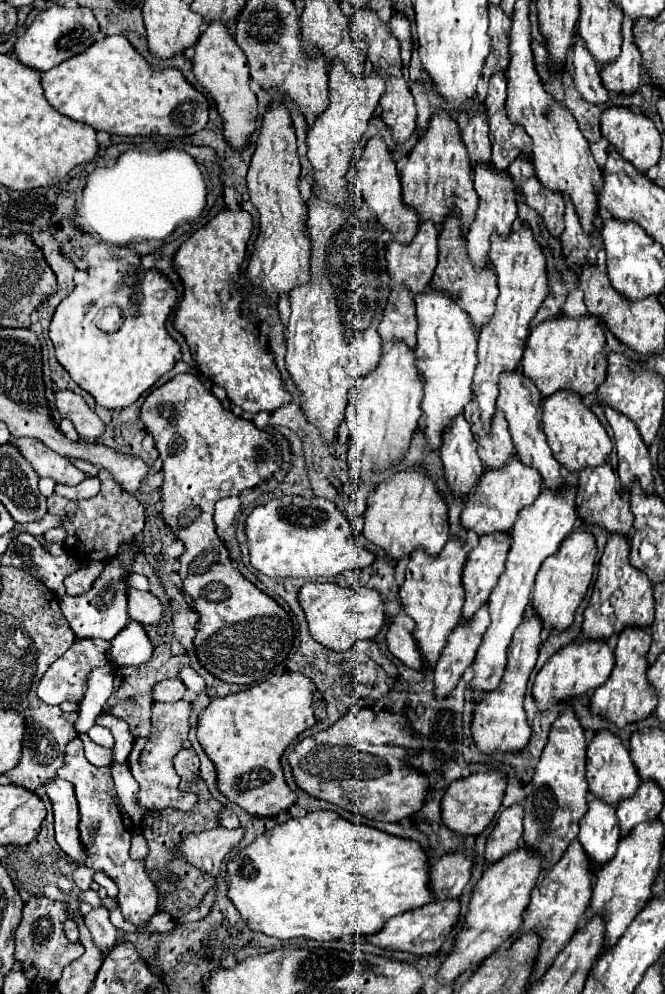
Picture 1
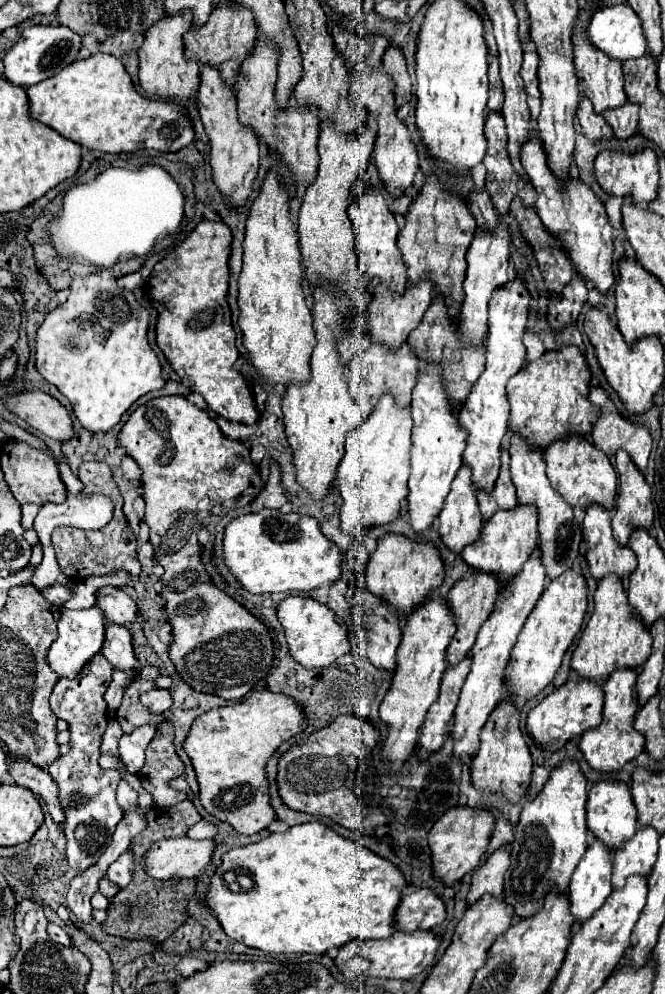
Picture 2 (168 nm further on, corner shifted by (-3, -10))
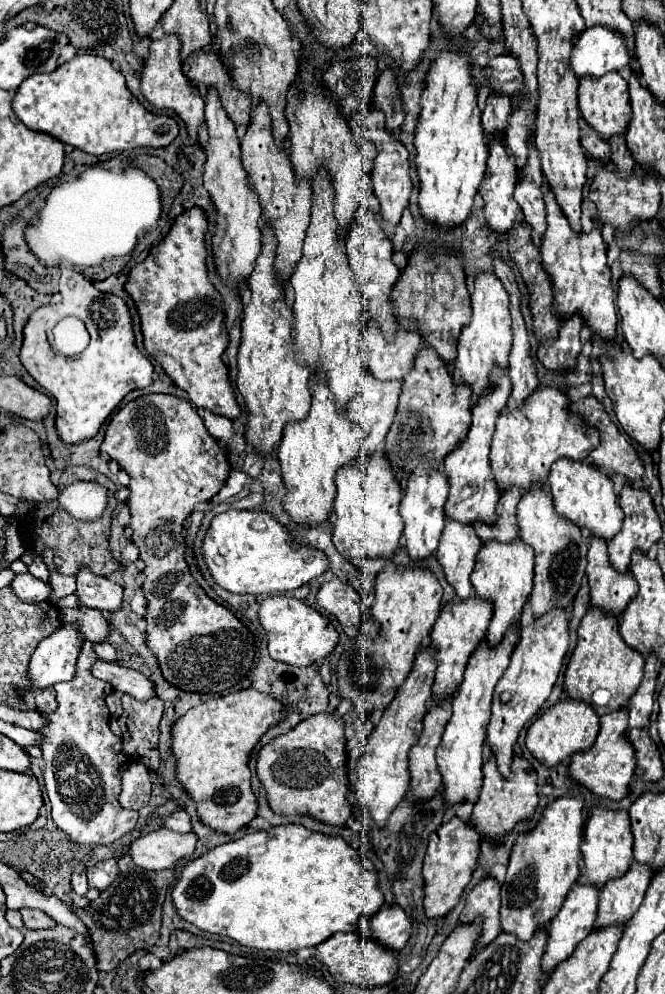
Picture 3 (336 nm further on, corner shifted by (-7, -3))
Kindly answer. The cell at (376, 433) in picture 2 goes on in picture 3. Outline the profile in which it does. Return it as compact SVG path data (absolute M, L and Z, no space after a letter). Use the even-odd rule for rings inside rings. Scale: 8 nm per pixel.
M382 450L372 454L366 468L344 466L336 474L336 500L334 500L334 532L332 542L342 558L352 564L362 564L370 558L392 558L400 548L402 518L398 514L402 500L400 484L396 482L394 470L388 466Z

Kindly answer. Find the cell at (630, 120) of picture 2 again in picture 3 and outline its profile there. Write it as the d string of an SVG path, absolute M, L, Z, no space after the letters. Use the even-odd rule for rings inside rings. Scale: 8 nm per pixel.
M614 136L610 140L610 150L612 150L612 164L616 168L616 172L624 178L628 178L628 174L632 174L632 168L634 168L634 160L626 148L626 140L624 136Z

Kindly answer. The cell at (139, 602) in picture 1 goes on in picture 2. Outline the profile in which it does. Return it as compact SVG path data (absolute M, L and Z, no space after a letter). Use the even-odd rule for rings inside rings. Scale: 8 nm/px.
M102 587L98 591L96 605L104 611L110 623L114 621L118 625L128 625L140 619L136 601L130 595L126 595L122 589L116 589L116 587Z

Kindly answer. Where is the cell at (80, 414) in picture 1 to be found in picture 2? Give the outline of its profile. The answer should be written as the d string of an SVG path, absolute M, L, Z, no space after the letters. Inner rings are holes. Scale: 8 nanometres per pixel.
M24 391L8 399L8 409L50 439L64 443L76 437L70 411L52 395L42 391Z

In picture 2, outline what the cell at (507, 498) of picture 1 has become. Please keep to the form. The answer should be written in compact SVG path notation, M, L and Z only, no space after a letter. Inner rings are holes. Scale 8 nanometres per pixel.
M516 505L514 509L508 511L496 511L492 519L484 521L484 527L480 529L480 539L476 543L470 543L464 547L460 557L476 571L482 573L492 573L500 581L506 581L508 577L516 575L522 565L526 563L528 555L536 547L538 541L538 529L536 529L536 507L532 505Z

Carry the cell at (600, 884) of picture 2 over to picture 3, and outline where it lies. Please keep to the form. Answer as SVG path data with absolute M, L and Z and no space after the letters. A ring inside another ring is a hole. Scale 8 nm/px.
M576 884L568 892L560 912L556 914L556 918L546 928L548 940L546 940L546 950L544 950L544 956L542 956L542 970L544 970L546 976L550 976L556 970L556 966L560 962L564 962L574 952L576 944L582 942L592 932L592 926L594 926L594 920L596 920L596 910L598 910L598 898L600 898L600 892L596 888L582 886L582 884Z

